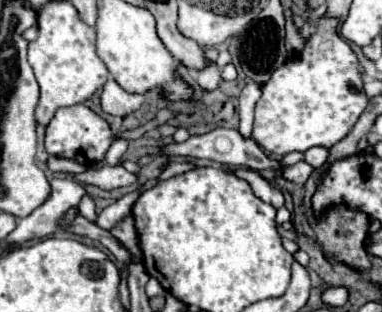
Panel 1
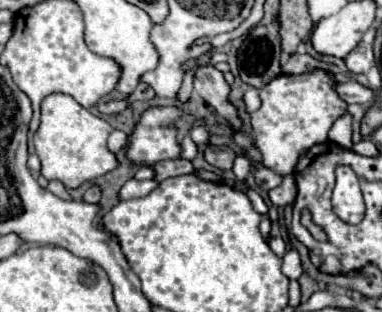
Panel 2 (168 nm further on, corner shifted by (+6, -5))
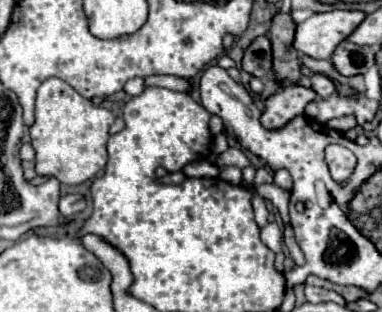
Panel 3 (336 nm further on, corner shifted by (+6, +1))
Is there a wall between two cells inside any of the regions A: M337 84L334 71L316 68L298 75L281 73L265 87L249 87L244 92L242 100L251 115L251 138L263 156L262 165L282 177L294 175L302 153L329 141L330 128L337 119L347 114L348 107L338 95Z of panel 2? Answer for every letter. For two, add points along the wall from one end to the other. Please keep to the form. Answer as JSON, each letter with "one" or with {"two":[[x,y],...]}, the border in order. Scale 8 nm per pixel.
{"A":{"two":[[260,89],[260,106],[250,114]]}}

